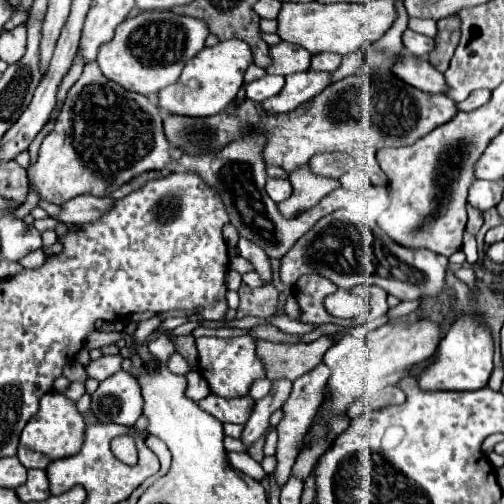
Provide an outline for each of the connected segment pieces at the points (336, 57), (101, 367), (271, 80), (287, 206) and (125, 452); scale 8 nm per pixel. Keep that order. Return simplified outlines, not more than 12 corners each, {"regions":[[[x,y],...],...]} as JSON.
{"regions":[[[322,52],[312,56],[312,70],[334,72],[342,64],[340,54]],[[100,356],[86,366],[90,378],[106,380],[122,368],[122,356]],[[268,74],[246,86],[246,98],[262,102],[280,94],[284,78]],[[308,166],[290,174],[292,196],[278,204],[284,218],[314,208],[340,186]],[[131,436],[111,441],[114,456],[127,465],[138,461]]]}

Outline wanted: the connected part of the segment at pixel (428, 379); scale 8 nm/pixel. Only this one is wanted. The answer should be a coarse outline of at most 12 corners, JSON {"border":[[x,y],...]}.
{"border":[[458,318],[418,388],[468,392],[488,386],[490,330]]}

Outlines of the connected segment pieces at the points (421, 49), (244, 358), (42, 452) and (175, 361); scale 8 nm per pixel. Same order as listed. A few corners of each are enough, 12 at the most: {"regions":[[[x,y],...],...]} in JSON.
{"regions":[[[404,32],[402,42],[414,56],[434,50],[434,40],[424,34]],[[202,336],[210,392],[242,398],[266,378],[256,338]],[[52,390],[22,430],[18,460],[46,468],[76,454],[86,422]],[[178,352],[166,360],[172,374],[186,374],[190,370]]]}

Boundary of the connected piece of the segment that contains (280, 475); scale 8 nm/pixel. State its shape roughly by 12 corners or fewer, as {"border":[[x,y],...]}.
{"border":[[326,364],[294,380],[276,426],[276,482],[286,484],[330,378]]}

